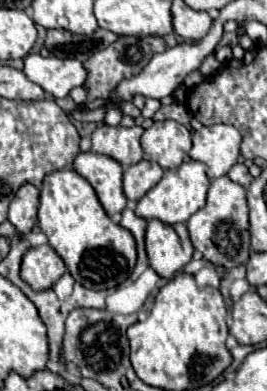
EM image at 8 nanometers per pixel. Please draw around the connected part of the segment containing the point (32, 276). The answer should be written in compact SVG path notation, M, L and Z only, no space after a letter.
M43 244L27 250L19 274L33 290L47 290L61 278L65 270L67 268L61 256L49 244Z

